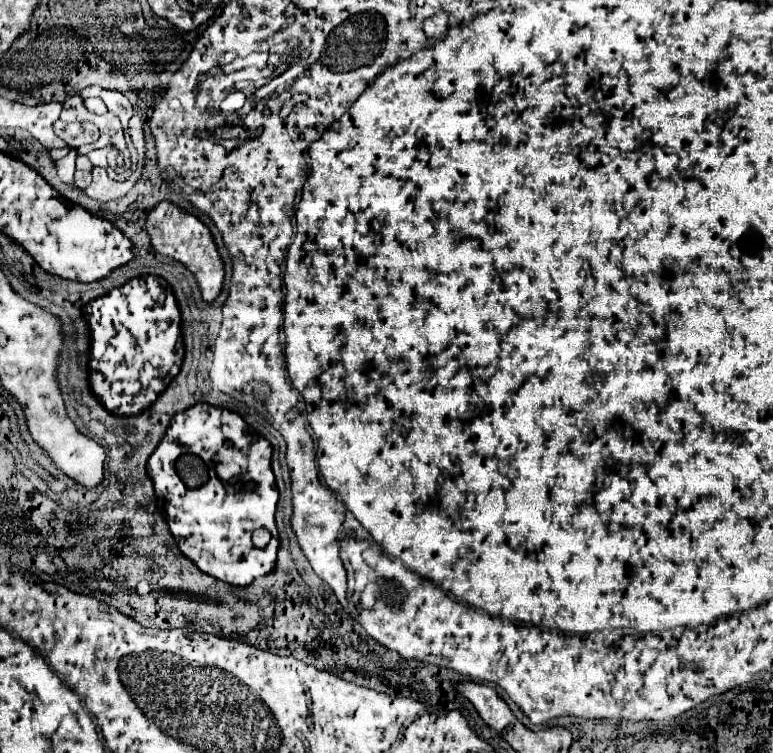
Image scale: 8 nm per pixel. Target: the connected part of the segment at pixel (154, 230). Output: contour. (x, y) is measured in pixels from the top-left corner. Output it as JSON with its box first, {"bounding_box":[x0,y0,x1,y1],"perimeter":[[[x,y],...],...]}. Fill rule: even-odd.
{"bounding_box":[146,200,224,302],"perimeter":[[[162,200],[148,214],[146,230],[150,234],[152,246],[160,254],[172,256],[174,260],[180,260],[184,266],[190,268],[190,272],[196,276],[196,280],[200,284],[200,290],[202,290],[202,296],[206,302],[212,302],[218,298],[218,294],[222,292],[222,284],[224,284],[224,262],[218,254],[214,236],[210,234],[208,226],[202,220],[198,220],[190,212],[180,210],[174,202]]]}

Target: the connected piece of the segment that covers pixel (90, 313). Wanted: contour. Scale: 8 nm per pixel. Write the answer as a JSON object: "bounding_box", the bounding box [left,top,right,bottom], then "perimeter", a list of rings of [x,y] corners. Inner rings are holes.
{"bounding_box":[84,276,184,416],"perimeter":[[[140,276],[126,282],[120,288],[88,302],[84,306],[84,318],[90,324],[90,384],[102,406],[116,416],[136,416],[150,408],[156,398],[168,388],[172,378],[180,372],[184,360],[182,342],[182,314],[172,286],[158,276]]]}

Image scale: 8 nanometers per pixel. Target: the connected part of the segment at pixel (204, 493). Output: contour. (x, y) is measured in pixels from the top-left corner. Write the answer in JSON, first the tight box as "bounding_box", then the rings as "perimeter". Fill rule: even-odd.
{"bounding_box":[148,402,280,586],"perimeter":[[[200,402],[172,418],[166,430],[166,436],[162,438],[160,446],[148,460],[148,474],[154,482],[156,496],[164,508],[162,514],[170,526],[170,532],[180,552],[186,558],[190,558],[202,572],[218,580],[224,580],[232,586],[250,586],[256,578],[268,576],[276,568],[276,552],[280,546],[276,520],[274,520],[278,490],[276,490],[272,468],[270,468],[270,454],[272,454],[272,444],[264,436],[260,436],[256,430],[252,430],[240,418],[240,414]],[[184,454],[198,456],[208,468],[208,482],[202,484],[200,488],[188,488],[182,482],[182,478],[176,474],[176,462]],[[236,476],[240,476],[240,482],[254,482],[256,492],[240,492],[240,484],[232,484]],[[256,528],[266,528],[272,534],[272,540],[264,548],[256,548],[252,544],[252,534]]]}

